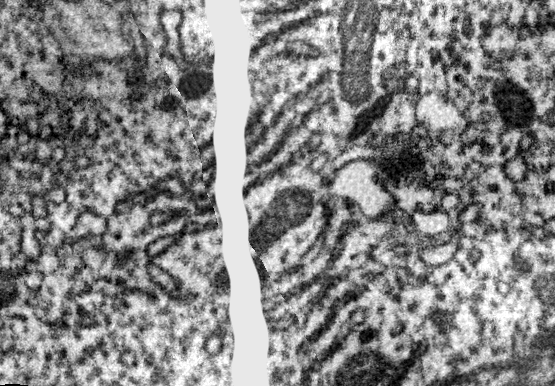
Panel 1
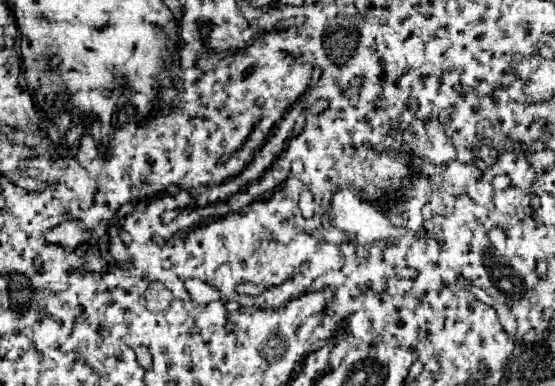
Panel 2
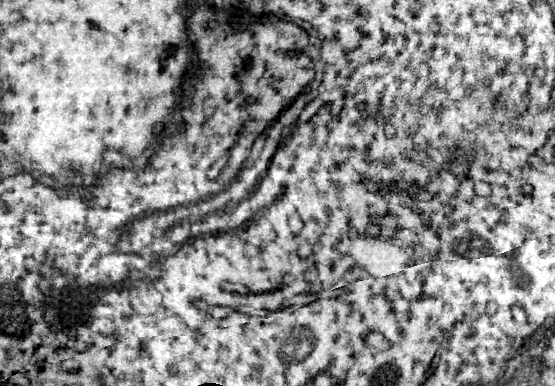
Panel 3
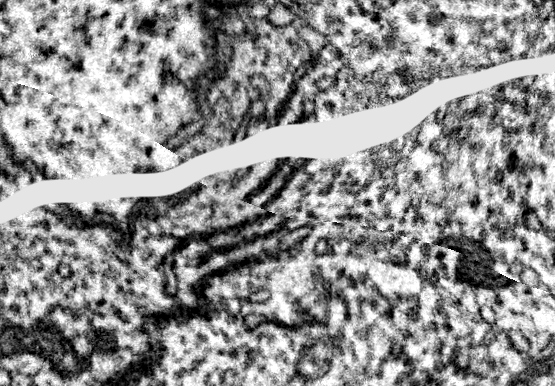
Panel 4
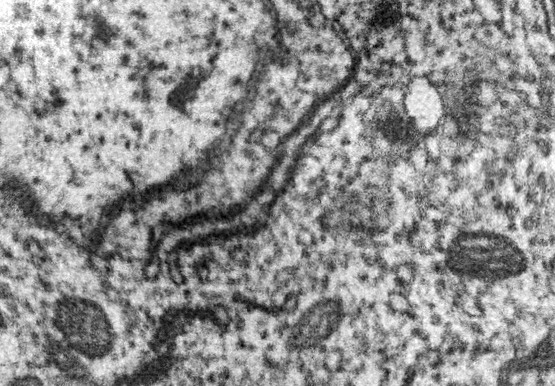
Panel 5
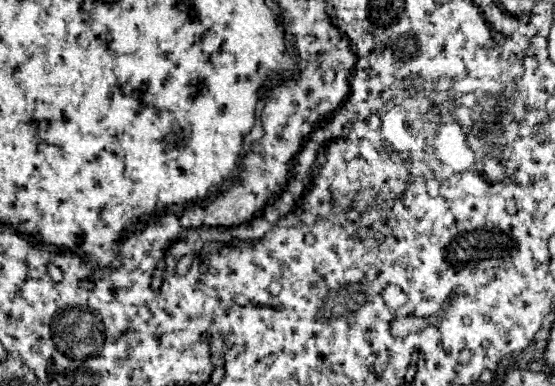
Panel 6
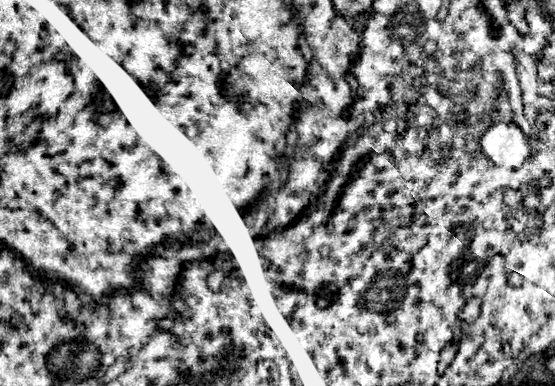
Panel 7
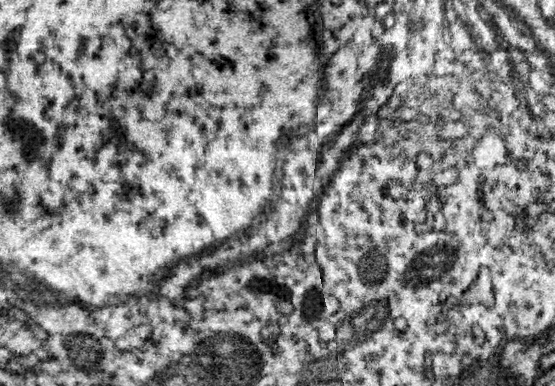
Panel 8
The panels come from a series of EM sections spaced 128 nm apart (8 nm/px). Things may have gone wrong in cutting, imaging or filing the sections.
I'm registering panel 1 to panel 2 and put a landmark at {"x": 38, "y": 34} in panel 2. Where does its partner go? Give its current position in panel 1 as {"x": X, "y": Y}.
{"x": 30, "y": 46}

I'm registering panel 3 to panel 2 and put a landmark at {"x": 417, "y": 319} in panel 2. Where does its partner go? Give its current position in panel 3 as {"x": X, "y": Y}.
{"x": 431, "y": 315}

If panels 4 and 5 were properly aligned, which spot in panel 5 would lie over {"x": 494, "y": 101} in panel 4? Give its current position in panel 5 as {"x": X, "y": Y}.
{"x": 507, "y": 89}

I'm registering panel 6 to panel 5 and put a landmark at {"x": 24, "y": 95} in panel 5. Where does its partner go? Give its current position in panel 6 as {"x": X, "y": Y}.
{"x": 23, "y": 98}

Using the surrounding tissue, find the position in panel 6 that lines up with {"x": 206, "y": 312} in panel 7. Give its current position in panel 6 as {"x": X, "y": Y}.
{"x": 195, "y": 296}

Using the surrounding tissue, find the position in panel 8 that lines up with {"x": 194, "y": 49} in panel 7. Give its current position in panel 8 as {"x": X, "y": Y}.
{"x": 178, "y": 57}

